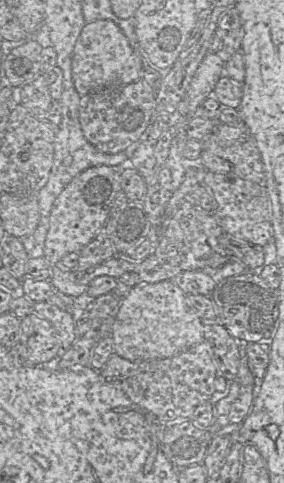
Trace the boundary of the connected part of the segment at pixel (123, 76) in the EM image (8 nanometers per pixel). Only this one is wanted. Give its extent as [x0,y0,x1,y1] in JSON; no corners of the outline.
[71,19,140,97]

